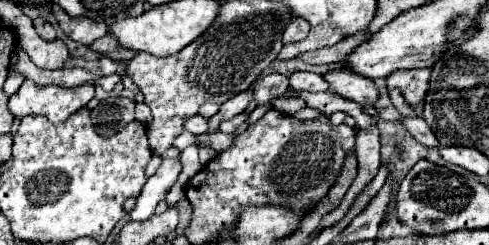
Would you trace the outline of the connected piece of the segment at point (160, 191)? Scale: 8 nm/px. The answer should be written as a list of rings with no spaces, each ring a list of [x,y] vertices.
[[[181,158],[163,160],[161,166],[157,168],[157,172],[143,186],[143,192],[137,196],[137,206],[129,214],[131,220],[141,222],[141,220],[151,218],[153,212],[155,212],[157,202],[165,198],[167,190],[177,182],[179,174],[181,174]]]

